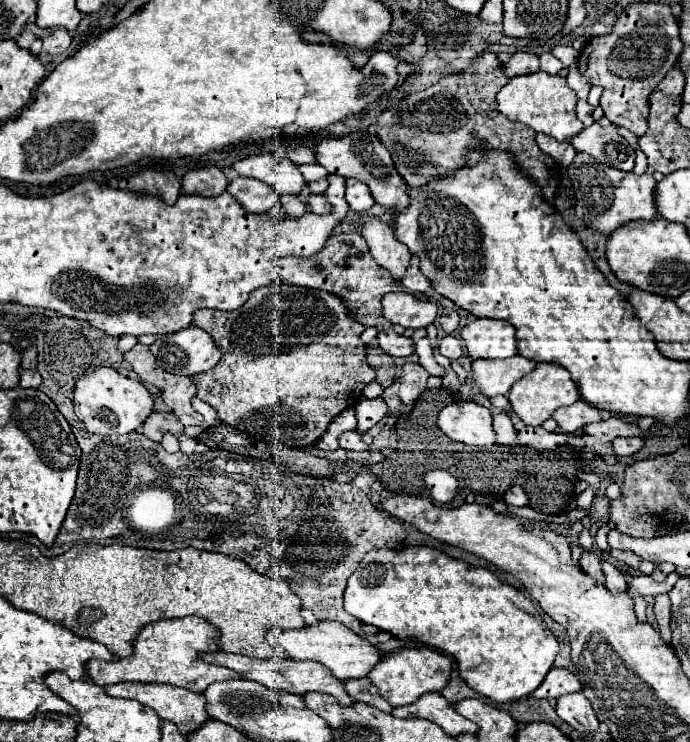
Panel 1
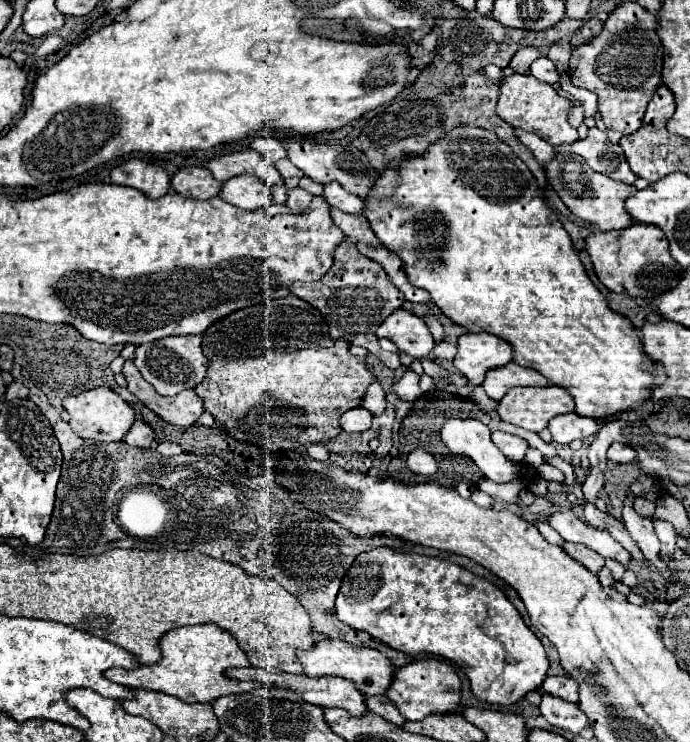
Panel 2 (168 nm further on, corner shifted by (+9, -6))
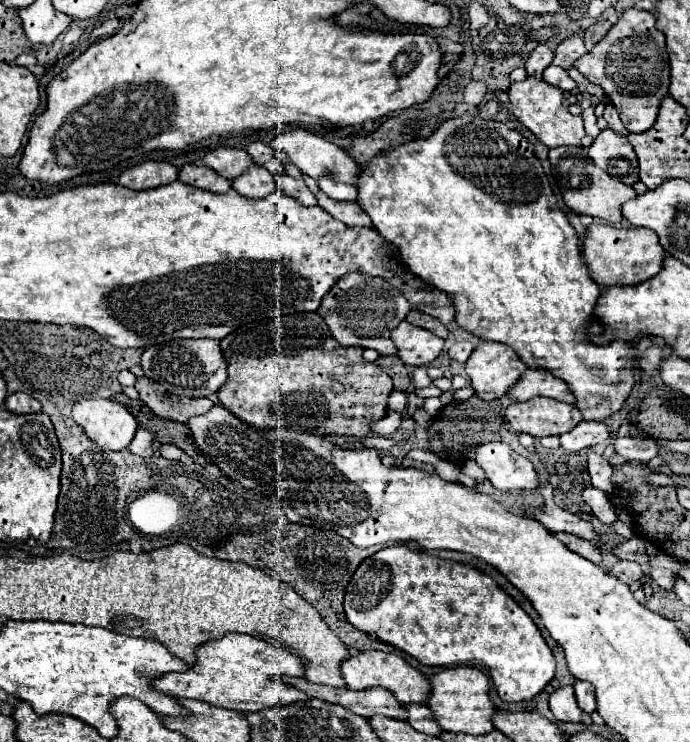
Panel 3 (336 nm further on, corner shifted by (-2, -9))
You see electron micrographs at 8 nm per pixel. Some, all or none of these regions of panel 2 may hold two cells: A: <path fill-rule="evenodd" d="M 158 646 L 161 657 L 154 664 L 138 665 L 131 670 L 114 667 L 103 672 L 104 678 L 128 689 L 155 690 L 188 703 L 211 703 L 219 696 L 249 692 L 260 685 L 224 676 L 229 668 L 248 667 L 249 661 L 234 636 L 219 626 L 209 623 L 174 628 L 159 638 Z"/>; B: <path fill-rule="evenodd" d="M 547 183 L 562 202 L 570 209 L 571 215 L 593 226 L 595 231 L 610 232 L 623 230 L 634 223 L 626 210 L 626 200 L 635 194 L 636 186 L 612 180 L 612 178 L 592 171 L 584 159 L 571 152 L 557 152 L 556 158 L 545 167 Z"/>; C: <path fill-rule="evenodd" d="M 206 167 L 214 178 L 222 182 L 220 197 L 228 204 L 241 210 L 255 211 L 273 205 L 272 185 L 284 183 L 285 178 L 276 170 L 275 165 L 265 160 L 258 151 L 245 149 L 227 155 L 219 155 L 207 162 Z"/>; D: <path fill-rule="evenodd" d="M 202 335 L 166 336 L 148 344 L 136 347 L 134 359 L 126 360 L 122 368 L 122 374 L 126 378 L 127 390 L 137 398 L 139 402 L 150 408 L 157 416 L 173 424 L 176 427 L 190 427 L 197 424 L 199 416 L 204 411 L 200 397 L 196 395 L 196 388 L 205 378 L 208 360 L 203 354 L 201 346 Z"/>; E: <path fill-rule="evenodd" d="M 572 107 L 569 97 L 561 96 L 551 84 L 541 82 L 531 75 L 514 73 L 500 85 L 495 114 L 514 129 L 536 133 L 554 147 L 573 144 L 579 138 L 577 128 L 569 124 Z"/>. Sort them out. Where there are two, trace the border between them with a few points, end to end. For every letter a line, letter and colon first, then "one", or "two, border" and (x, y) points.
A: one
B: one
C: two, border (222, 182), (236, 175), (246, 174), (270, 187)
D: two, border (133, 359), (133, 363), (139, 373), (161, 395), (174, 395), (182, 389), (192, 389)
E: one

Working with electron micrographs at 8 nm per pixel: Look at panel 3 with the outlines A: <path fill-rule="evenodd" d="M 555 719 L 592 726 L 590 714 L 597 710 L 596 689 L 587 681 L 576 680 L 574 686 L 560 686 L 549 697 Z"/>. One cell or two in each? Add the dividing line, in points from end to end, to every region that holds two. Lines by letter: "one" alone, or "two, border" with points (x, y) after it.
A: two, border (574, 686), (574, 697), (578, 706), (589, 714)

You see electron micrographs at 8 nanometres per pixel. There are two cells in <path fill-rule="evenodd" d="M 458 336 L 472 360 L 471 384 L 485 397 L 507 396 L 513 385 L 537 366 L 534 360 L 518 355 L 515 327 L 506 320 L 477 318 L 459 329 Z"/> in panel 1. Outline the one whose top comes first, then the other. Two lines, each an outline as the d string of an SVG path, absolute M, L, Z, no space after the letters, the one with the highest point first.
M477 318L459 329L458 336L472 361L518 355L515 327L506 320Z
M515 355L505 359L479 359L472 361L473 388L485 397L507 396L516 382L537 366L534 360Z

